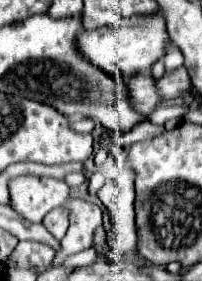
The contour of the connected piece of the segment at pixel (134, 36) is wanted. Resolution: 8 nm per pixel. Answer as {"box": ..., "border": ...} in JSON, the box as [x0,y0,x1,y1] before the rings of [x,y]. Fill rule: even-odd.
{"box":[76,16,168,78],"border":[[[134,16],[120,22],[120,26],[104,26],[96,30],[82,30],[78,32],[76,46],[82,58],[86,58],[90,64],[100,68],[106,74],[120,72],[124,78],[130,78],[138,72],[146,72],[156,60],[164,56],[164,46],[168,42],[166,24],[162,16]]]}

